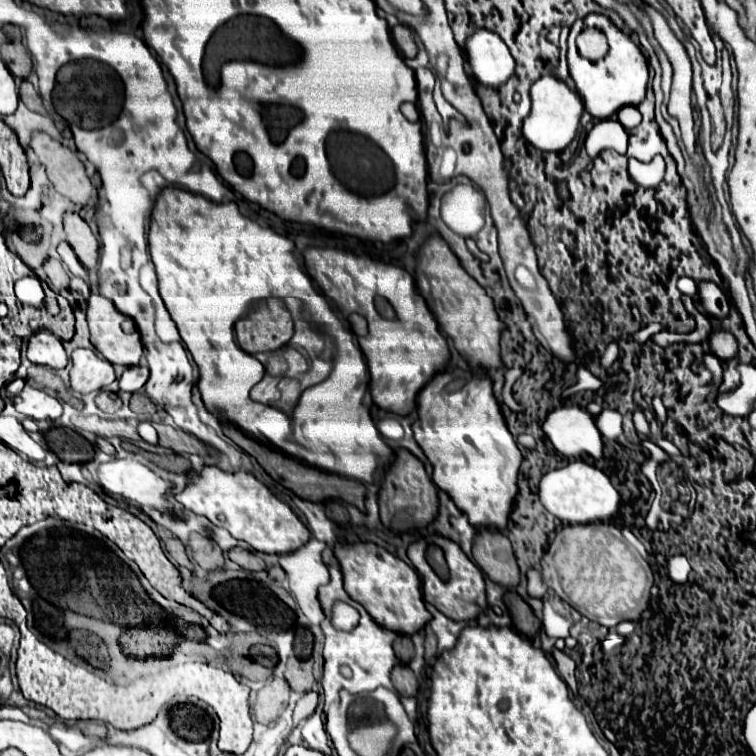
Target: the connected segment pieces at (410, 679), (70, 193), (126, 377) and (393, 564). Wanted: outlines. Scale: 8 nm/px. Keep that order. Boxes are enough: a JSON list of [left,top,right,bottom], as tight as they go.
[[391,664,417,696],[29,132,87,204],[119,366,149,392],[335,542,431,634]]

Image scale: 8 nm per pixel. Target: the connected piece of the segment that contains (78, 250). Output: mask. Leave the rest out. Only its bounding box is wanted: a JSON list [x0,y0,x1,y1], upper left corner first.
[63,212,99,268]

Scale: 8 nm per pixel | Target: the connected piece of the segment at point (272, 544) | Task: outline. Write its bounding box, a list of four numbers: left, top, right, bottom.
[175,466,311,554]

